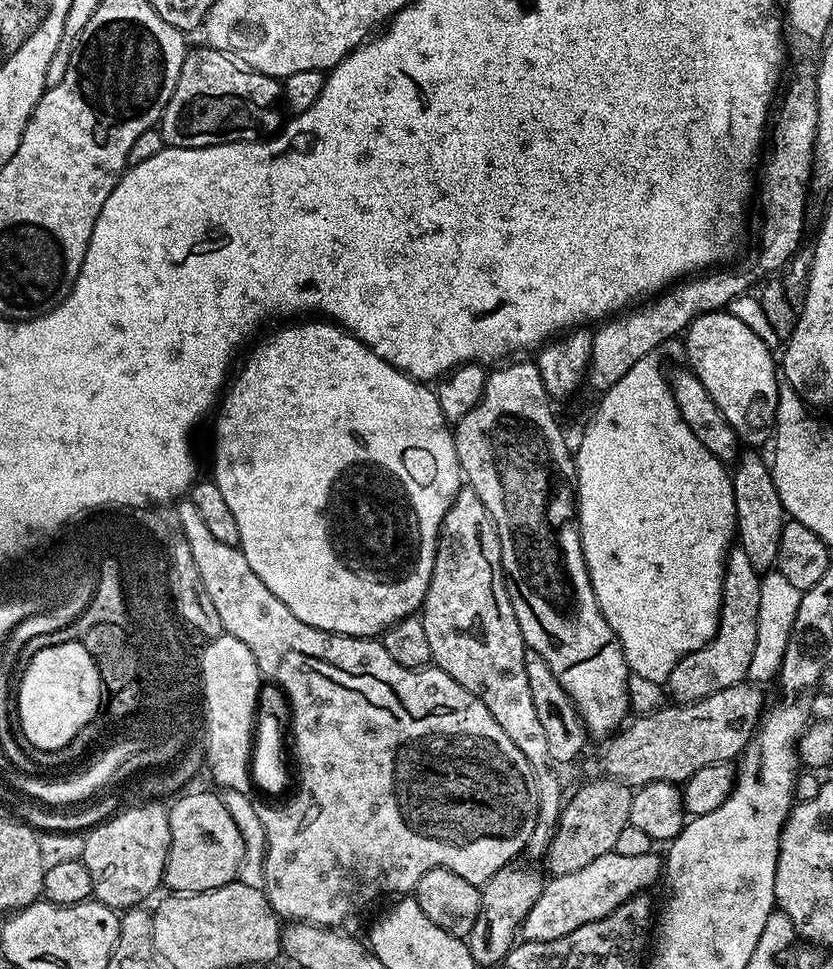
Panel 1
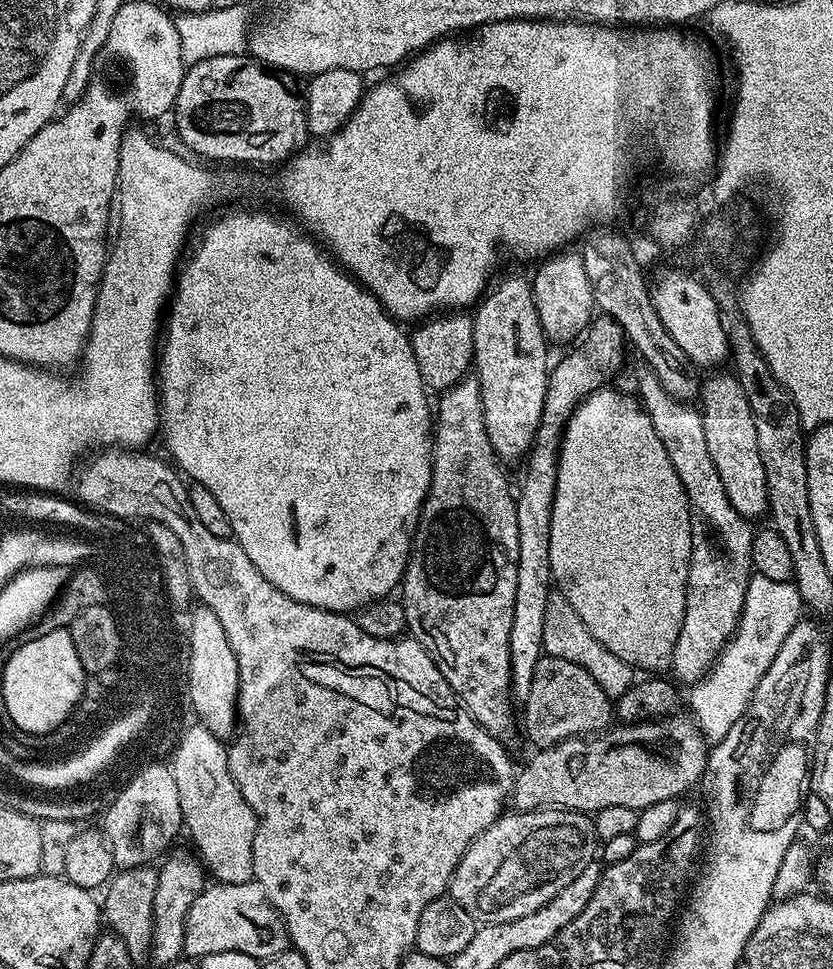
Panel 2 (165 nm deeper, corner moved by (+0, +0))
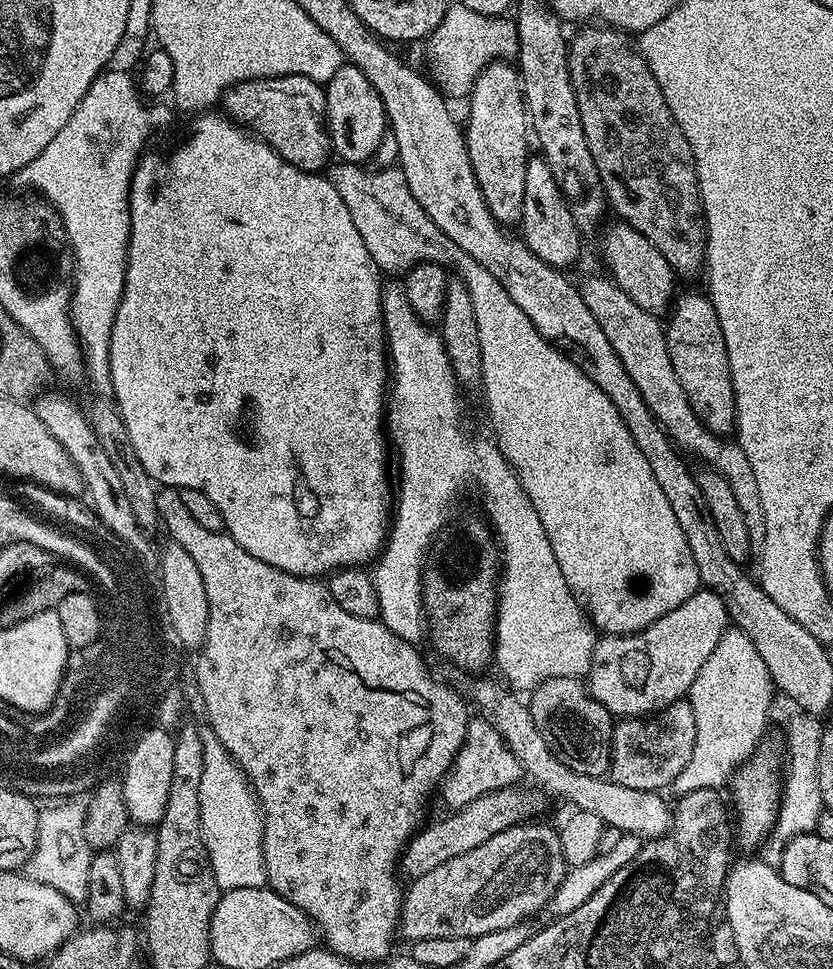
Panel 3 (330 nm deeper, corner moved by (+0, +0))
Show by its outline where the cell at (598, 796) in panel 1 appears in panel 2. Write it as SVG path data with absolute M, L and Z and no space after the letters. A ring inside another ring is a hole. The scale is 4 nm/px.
M567 808L510 812L501 814L470 842L448 884L447 895L480 924L514 922L522 914L534 914L562 886L574 882L598 852L596 825L591 815L569 812Z

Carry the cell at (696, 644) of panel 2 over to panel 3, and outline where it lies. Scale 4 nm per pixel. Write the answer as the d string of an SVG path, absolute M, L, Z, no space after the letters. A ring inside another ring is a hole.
M607 275L592 276L585 284L581 283L579 289L590 314L598 318L602 334L606 334L610 346L614 346L614 354L618 354L622 366L626 366L626 374L630 374L646 406L650 406L656 421L668 433L672 443L685 453L688 451L701 456L711 471L730 482L730 490L734 490L734 498L738 498L740 513L745 518L759 517L760 499L758 482L754 482L754 470L735 439L715 436L698 418L698 414L694 414L686 398L686 390L682 390L682 382L678 382L678 374L674 374L674 366L670 366L670 354L664 337L665 325L642 310L642 306L638 306L638 302L634 302L634 298L630 298L630 294L622 291Z

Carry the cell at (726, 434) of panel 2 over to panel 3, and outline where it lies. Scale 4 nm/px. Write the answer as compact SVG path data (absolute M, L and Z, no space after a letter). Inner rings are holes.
M703 291L683 292L675 299L666 320L664 337L670 354L670 366L674 366L678 382L682 382L682 390L686 390L686 398L694 414L698 414L698 418L715 436L727 437L736 426L736 403L722 326L711 299Z

